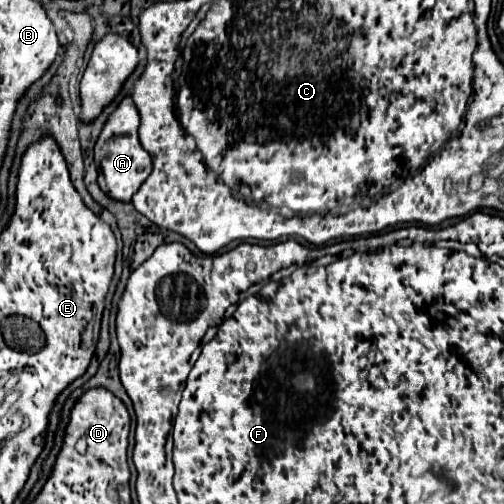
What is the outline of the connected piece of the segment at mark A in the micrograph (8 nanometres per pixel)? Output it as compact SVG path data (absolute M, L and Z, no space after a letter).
M123 97L115 111L107 117L103 131L95 143L95 165L99 171L97 183L103 193L117 201L131 201L133 193L151 173L151 157L137 139L137 127L139 127L137 107L131 97Z

